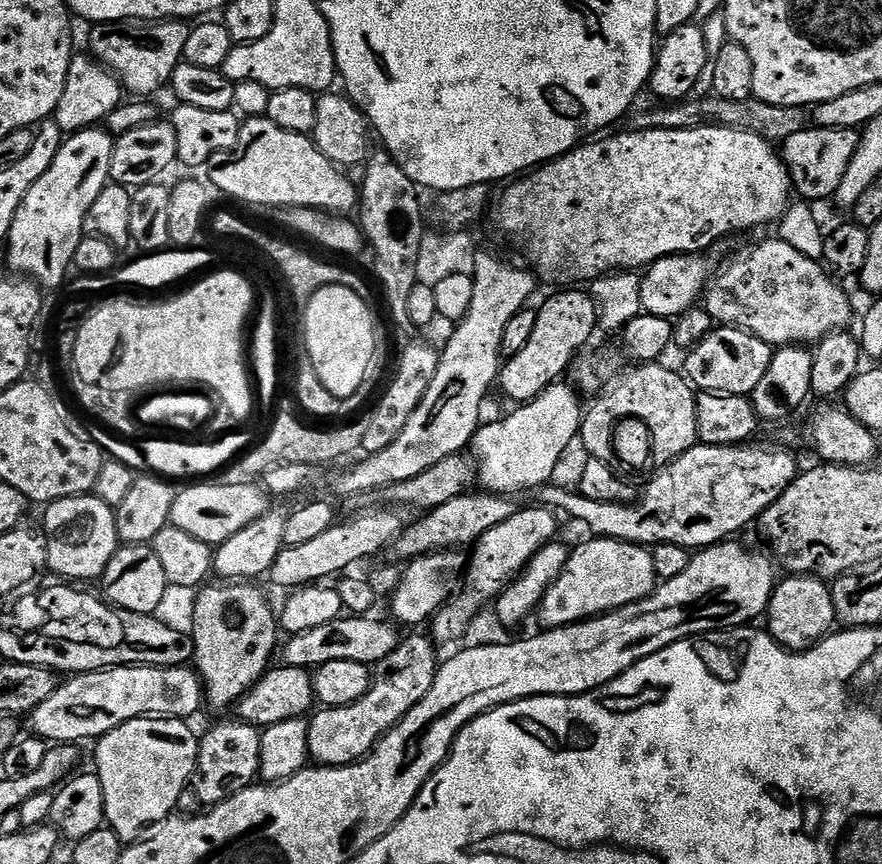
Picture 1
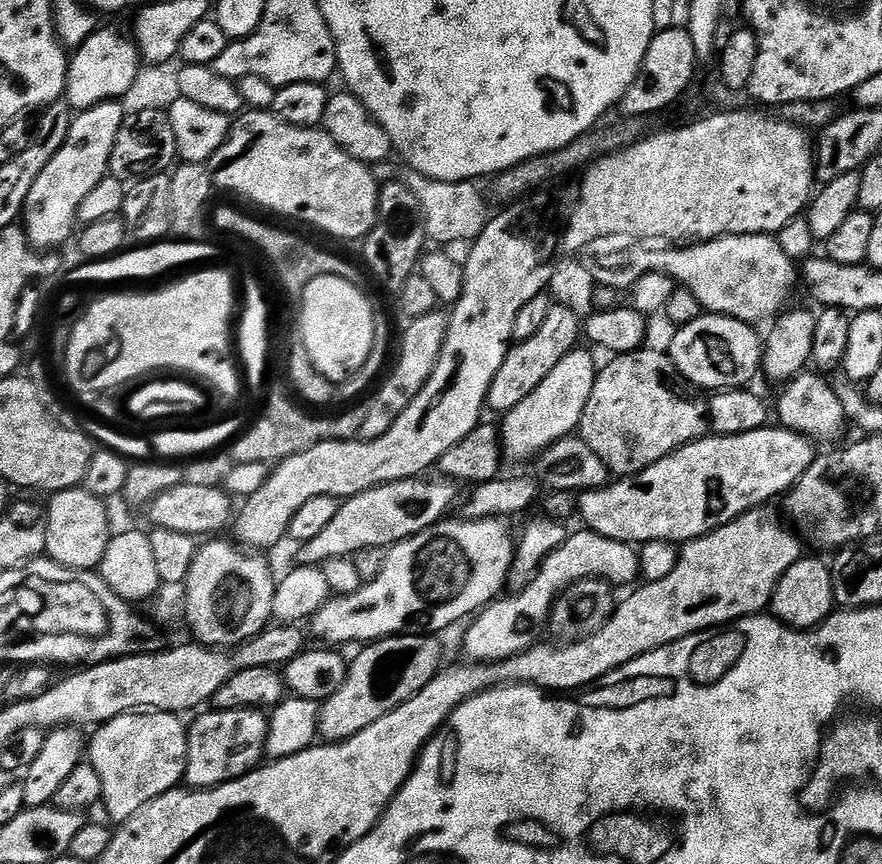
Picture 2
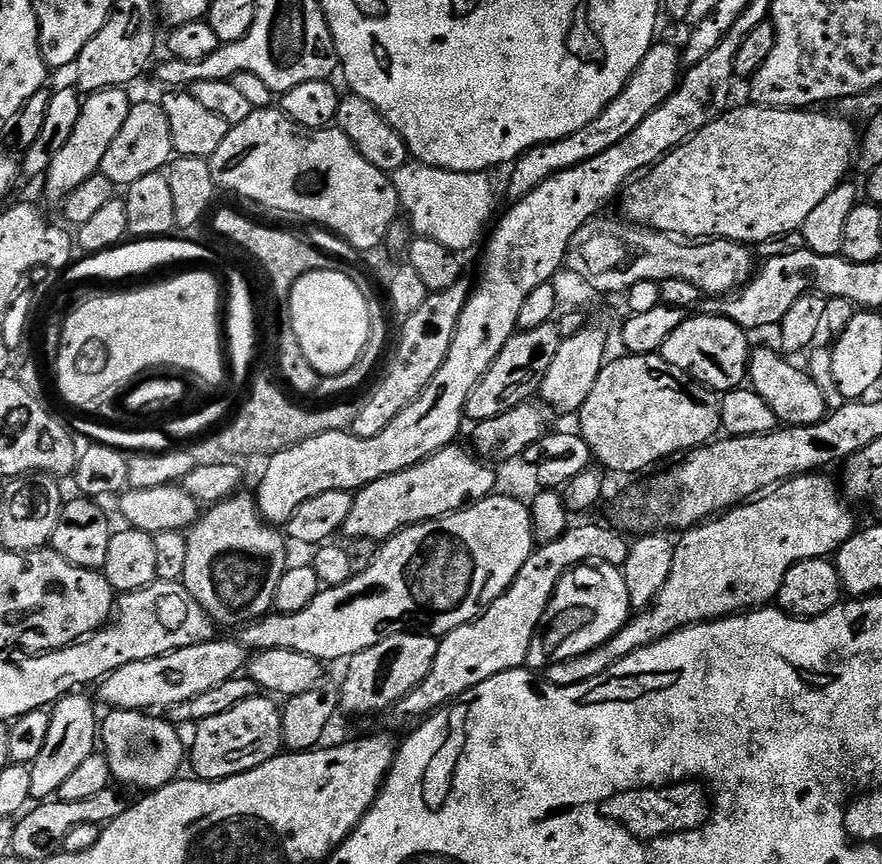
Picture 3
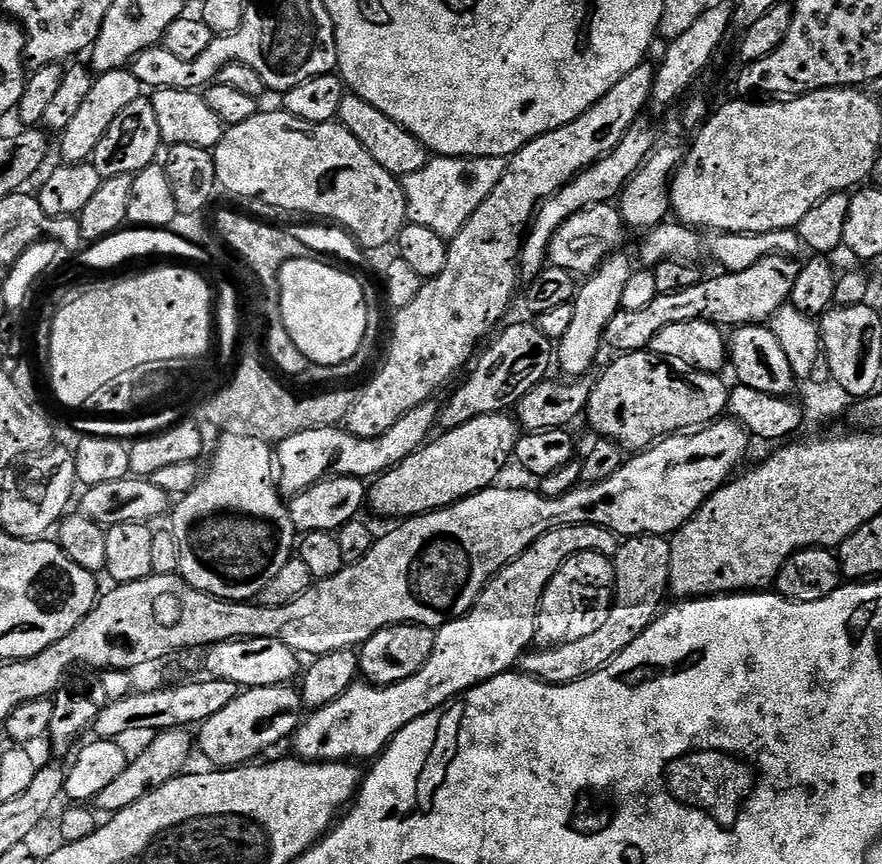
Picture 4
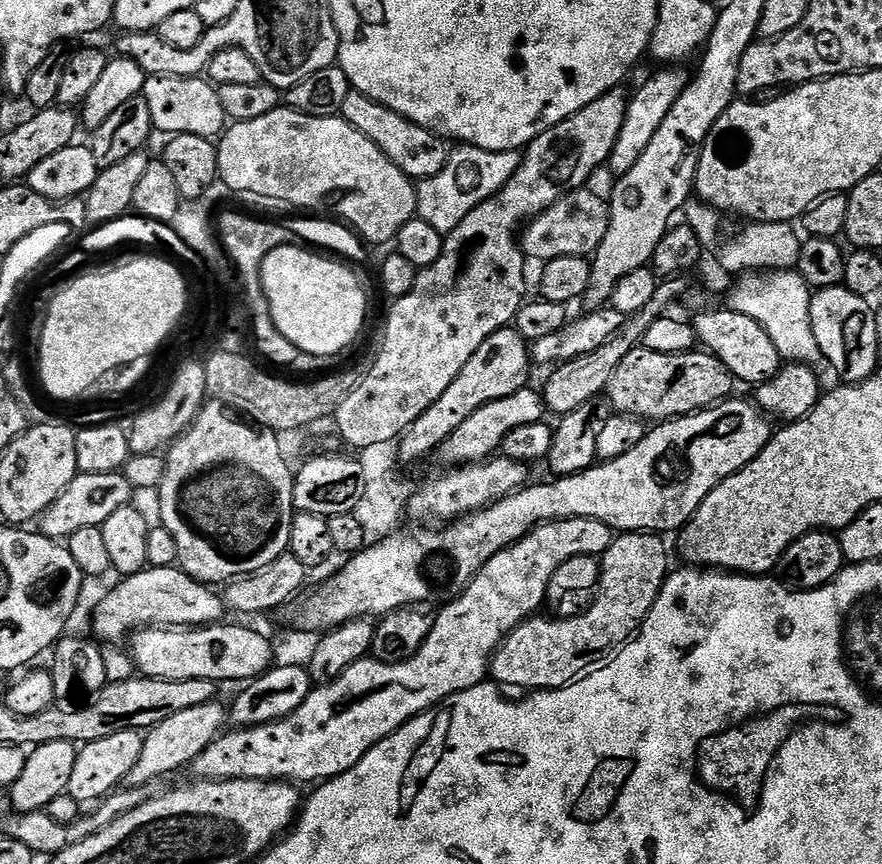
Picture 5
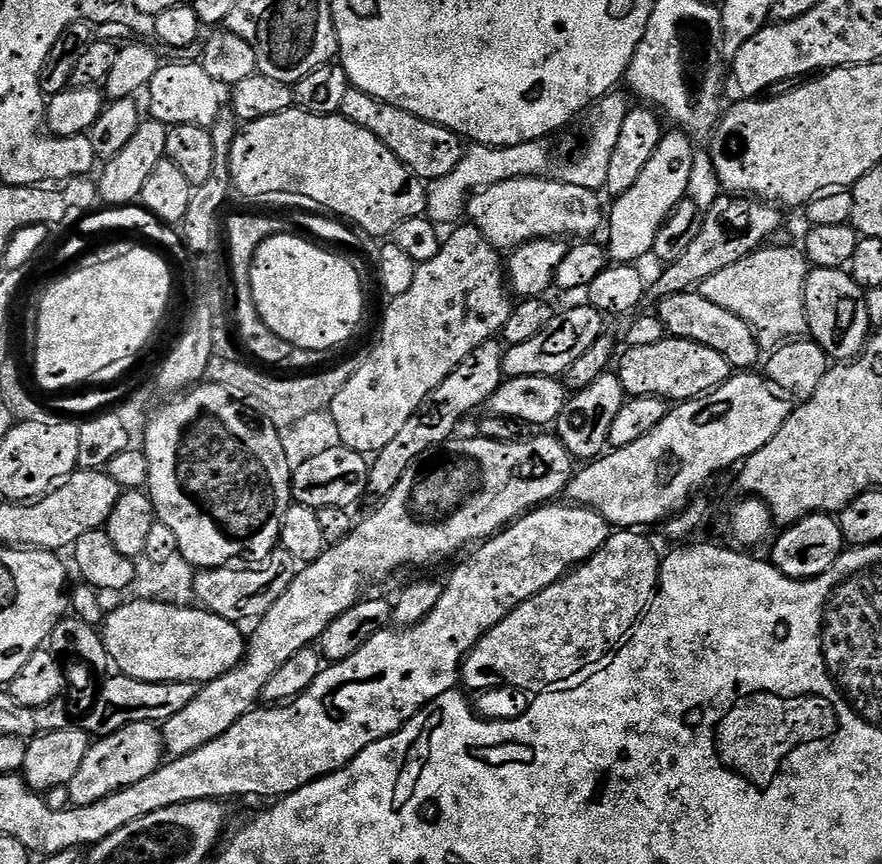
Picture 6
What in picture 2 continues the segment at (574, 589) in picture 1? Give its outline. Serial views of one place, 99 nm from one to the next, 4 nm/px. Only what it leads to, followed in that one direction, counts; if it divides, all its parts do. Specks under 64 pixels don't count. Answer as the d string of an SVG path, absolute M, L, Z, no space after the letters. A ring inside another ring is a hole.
M589 530L581 531L573 531L568 540L562 542L558 550L554 550L554 554L546 557L535 578L521 592L501 595L467 625L469 628L464 636L464 652L469 656L469 661L497 664L500 660L531 648L541 639L540 631L545 631L557 598L577 580L595 578L619 586L640 576L640 554L633 545L600 537L598 533Z

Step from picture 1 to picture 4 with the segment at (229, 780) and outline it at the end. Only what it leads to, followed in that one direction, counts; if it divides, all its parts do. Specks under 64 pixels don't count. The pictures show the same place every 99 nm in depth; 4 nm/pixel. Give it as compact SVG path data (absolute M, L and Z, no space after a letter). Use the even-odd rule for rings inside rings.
M286 684L241 691L234 702L230 702L230 706L218 710L214 718L199 725L198 752L216 770L251 765L257 758L263 757L260 756L263 752L270 751L279 740L287 741L295 733L302 723L300 712L304 711L305 706L299 691Z

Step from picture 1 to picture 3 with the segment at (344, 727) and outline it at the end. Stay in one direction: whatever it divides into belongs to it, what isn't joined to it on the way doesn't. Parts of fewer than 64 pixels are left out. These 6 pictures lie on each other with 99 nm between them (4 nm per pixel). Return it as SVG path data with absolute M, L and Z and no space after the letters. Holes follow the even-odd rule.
M415 630L393 632L347 661L348 673L339 685L340 707L352 716L395 709L430 674L440 640Z

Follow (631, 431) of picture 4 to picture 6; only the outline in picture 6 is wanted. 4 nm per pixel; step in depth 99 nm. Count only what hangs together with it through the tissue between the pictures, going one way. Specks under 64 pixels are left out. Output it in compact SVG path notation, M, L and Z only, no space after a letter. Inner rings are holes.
M665 338L650 346L629 347L627 351L620 360L618 375L629 397L658 396L669 402L697 400L734 375L732 364L718 350L710 350L710 346L698 342Z

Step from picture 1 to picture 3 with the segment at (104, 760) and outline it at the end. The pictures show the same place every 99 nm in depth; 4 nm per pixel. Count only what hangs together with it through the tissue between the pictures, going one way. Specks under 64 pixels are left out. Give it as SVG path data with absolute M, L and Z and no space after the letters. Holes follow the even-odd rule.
M113 709L109 711L108 716L100 724L100 740L102 750L108 760L113 779L119 783L122 782L134 788L140 788L139 791L149 792L164 788L165 785L172 783L179 777L182 762L186 760L186 744L184 744L178 734L179 729L171 721L163 717L154 718L152 714L143 711L126 711L124 709Z

